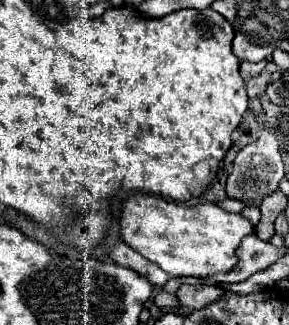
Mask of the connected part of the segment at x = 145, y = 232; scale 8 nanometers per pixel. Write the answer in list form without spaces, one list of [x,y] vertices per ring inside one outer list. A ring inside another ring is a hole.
[[[133,193],[127,199],[123,199],[121,211],[119,211],[119,229],[121,229],[121,239],[131,249],[141,253],[147,261],[161,267],[171,277],[205,277],[205,275],[231,271],[237,265],[235,251],[241,239],[253,233],[253,225],[249,223],[249,219],[245,219],[239,213],[227,213],[215,203],[199,203],[199,205],[187,207],[175,201],[167,201],[163,197],[145,195],[145,193]]]

